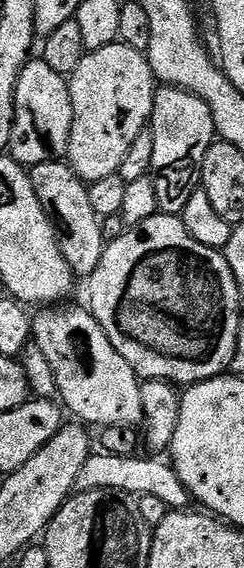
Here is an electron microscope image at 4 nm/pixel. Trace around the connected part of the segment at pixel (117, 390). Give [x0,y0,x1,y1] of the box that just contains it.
[32,304,146,426]

